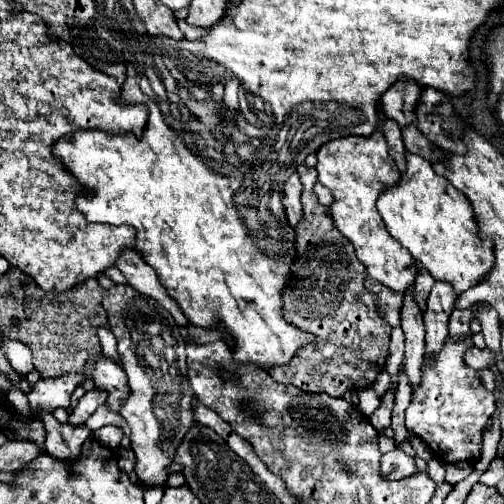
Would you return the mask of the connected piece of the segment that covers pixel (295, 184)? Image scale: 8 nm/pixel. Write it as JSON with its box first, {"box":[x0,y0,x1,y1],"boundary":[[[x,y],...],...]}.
{"box":[284,174,302,228],"boundary":[[[292,174],[286,180],[284,186],[284,210],[288,216],[288,222],[292,224],[292,228],[300,222],[302,218],[302,204],[300,204],[300,194],[302,194],[302,184],[300,178],[296,174]]]}

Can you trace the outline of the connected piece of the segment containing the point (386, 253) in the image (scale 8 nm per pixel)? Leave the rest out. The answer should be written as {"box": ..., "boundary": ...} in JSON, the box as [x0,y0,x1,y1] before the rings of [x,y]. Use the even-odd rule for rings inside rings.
{"box":[316,130,418,292],"boundary":[[[376,130],[372,136],[346,136],[330,140],[316,154],[318,182],[324,184],[334,196],[330,214],[336,228],[354,244],[356,256],[366,266],[370,278],[392,288],[394,292],[406,292],[418,274],[416,260],[406,252],[406,248],[388,236],[388,230],[380,220],[380,212],[376,210],[376,200],[384,188],[392,188],[400,182],[400,172],[388,154],[384,134]]]}

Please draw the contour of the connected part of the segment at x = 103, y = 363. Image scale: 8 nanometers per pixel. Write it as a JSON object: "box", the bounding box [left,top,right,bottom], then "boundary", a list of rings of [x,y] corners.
{"box":[92,356,132,412],"boundary":[[[100,356],[100,360],[92,368],[92,376],[94,376],[94,384],[100,390],[108,392],[106,404],[108,404],[110,412],[120,412],[120,406],[132,394],[128,378],[120,370],[120,366],[116,366],[110,358]]]}

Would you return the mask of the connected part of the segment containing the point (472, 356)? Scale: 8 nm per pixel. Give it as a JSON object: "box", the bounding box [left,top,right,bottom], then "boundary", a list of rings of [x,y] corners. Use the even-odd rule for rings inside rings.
{"box":[464,348,494,370],"boundary":[[[470,348],[468,352],[464,352],[464,362],[474,370],[482,370],[482,368],[490,368],[494,364],[494,356],[488,352],[488,348],[484,348],[484,350]]]}

